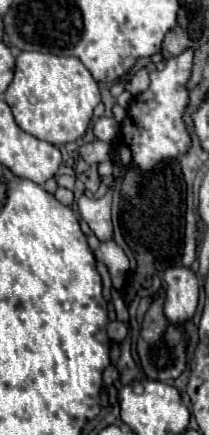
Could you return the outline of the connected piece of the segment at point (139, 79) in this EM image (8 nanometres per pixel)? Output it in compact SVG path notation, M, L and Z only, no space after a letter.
M141 67L141 69L137 69L135 75L133 75L133 79L131 79L131 83L129 83L129 91L131 91L131 95L137 95L137 93L145 91L147 87L149 87L149 75L147 75L147 69Z

